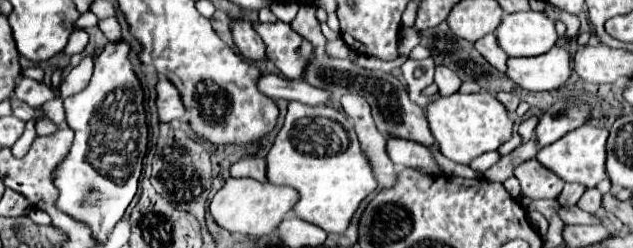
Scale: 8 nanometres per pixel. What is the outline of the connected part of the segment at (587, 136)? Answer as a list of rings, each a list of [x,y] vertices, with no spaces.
[[[584,125],[584,127],[578,127],[578,129],[570,131],[562,139],[558,139],[558,143],[552,143],[550,147],[542,147],[538,151],[536,159],[544,167],[554,171],[558,177],[562,177],[564,181],[576,181],[576,183],[584,183],[588,187],[596,187],[606,177],[606,171],[604,171],[606,139],[608,139],[608,129],[594,127],[594,125]]]

